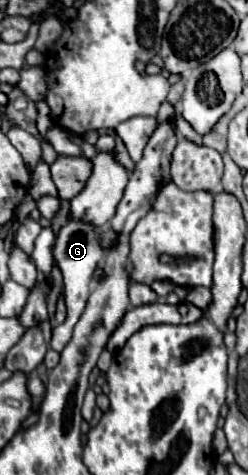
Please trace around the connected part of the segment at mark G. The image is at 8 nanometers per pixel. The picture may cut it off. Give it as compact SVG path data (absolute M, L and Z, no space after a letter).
M69 221L59 231L59 237L57 237L55 249L53 249L53 257L57 259L57 263L59 263L61 271L63 271L63 291L65 291L65 303L67 303L67 317L65 317L65 321L61 325L57 325L53 329L51 349L63 351L63 347L71 339L75 323L79 321L79 317L81 317L81 313L85 309L85 303L87 303L87 297L89 297L89 283L93 279L93 271L95 271L97 263L103 257L103 249L101 249L97 233L95 233L95 229L91 225L85 225L85 223L79 223L79 221Z

